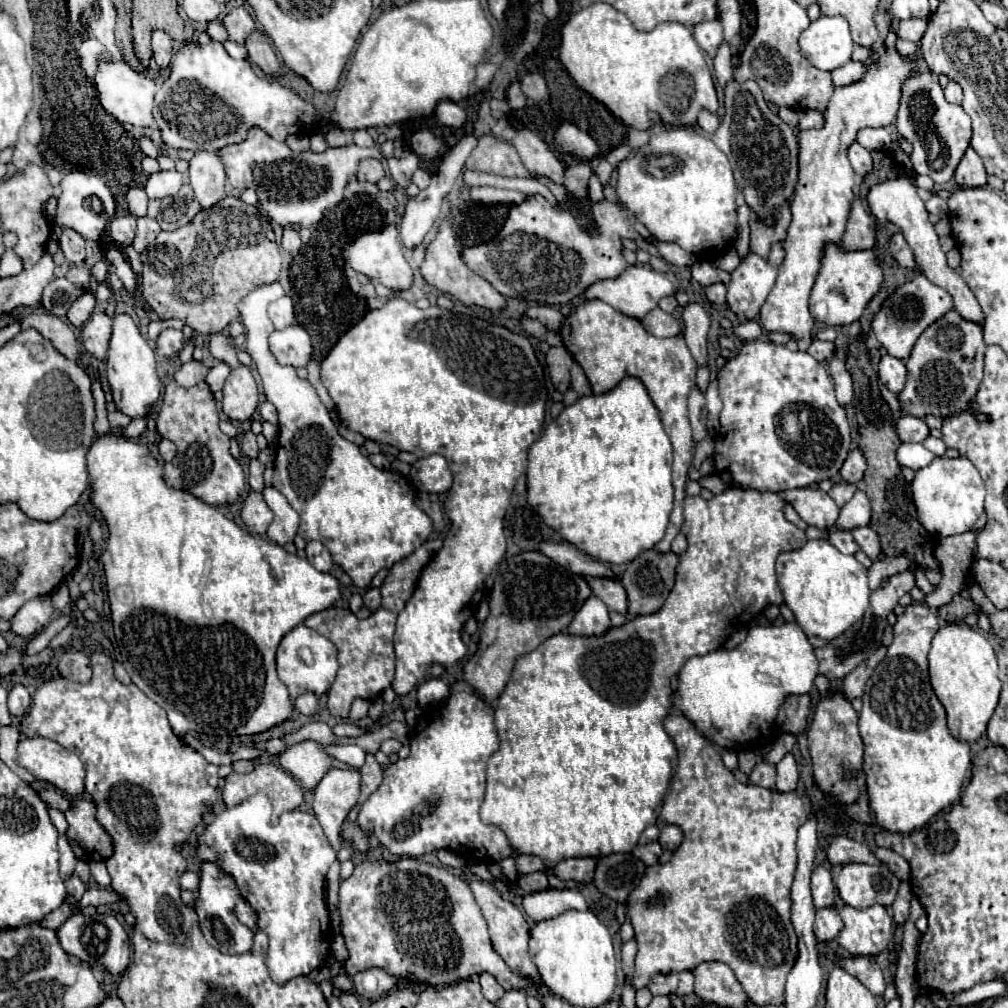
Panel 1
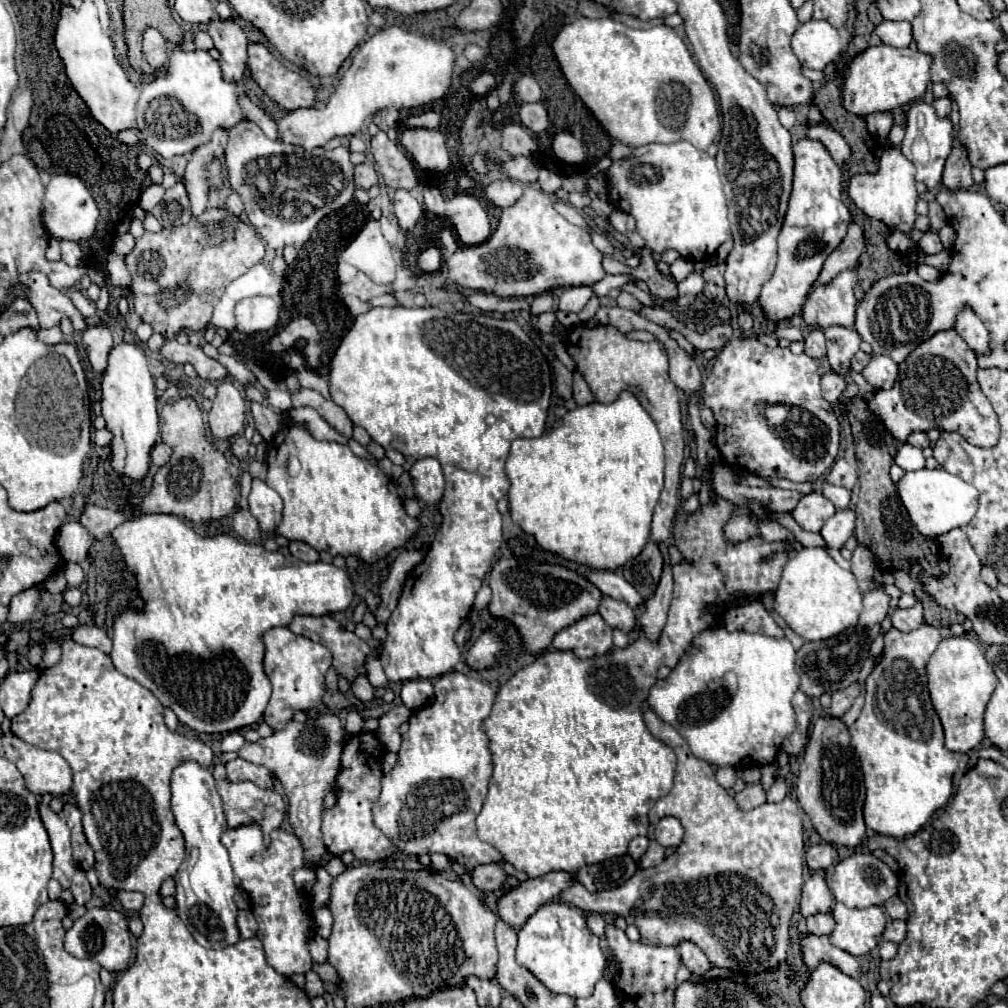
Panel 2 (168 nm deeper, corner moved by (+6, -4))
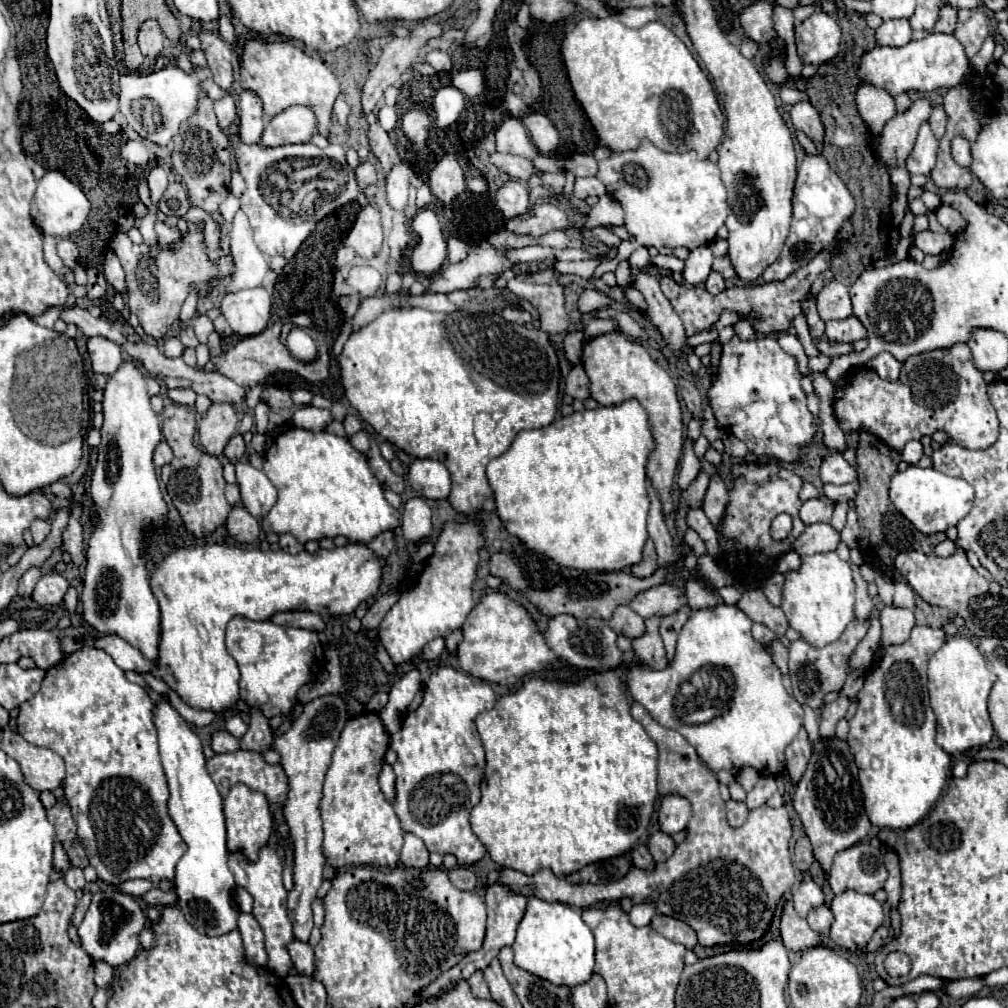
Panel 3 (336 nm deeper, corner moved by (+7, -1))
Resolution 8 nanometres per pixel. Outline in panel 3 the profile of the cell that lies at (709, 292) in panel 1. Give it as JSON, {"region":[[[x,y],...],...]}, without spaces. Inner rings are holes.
{"region":[[[712,272],[712,274],[708,276],[708,280],[706,280],[706,290],[708,290],[710,294],[720,294],[724,288],[726,288],[726,286],[724,286],[724,278],[722,278],[718,272]]]}

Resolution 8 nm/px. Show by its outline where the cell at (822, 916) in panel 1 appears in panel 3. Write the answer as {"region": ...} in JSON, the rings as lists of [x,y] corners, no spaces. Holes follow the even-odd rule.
{"region":[[[818,906],[818,908],[812,908],[812,912],[808,914],[808,924],[812,930],[820,932],[820,934],[828,934],[830,926],[832,926],[832,912],[828,906]]]}

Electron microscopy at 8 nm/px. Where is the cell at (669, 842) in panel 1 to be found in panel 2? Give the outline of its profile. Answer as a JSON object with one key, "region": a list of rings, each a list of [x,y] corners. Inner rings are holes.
{"region":[[[663,817],[655,825],[655,839],[663,847],[677,847],[683,839],[683,827],[675,817]]]}

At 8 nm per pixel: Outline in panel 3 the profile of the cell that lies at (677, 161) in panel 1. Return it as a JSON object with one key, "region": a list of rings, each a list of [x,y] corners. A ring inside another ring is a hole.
{"region":[[[642,140],[636,150],[612,154],[602,160],[596,178],[602,180],[608,194],[620,202],[626,216],[624,226],[640,246],[686,246],[694,250],[702,244],[710,244],[718,228],[726,222],[728,202],[720,170],[708,158],[700,160],[694,150],[682,154],[664,152],[650,140]]]}

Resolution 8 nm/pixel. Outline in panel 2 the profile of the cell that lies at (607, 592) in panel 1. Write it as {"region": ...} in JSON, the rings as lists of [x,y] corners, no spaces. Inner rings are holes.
{"region":[[[605,597],[601,601],[599,615],[605,619],[605,623],[611,629],[619,629],[623,633],[629,633],[629,631],[633,631],[637,627],[635,611],[627,603],[617,601],[617,599],[611,599],[611,597]]]}

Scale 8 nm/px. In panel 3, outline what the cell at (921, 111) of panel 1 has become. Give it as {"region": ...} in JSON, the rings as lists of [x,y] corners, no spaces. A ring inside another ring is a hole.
{"region":[[[924,122],[918,130],[914,150],[908,158],[910,174],[924,174],[928,176],[936,166],[936,152],[938,152],[938,138],[934,136],[928,122]]]}

